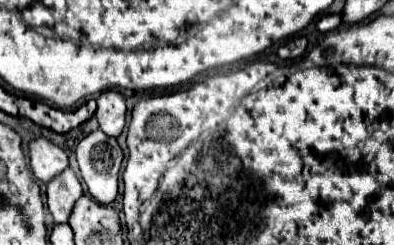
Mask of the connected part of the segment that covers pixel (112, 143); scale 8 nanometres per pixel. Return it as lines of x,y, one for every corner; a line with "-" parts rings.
100,129
92,131
90,135
86,135
78,143
76,159
78,159
78,165
80,165
80,175
82,175
88,191
90,191
90,195
102,205
112,203
118,195
118,173
120,173
120,165
122,165
122,159
124,159
122,149
116,143
116,139
104,135

